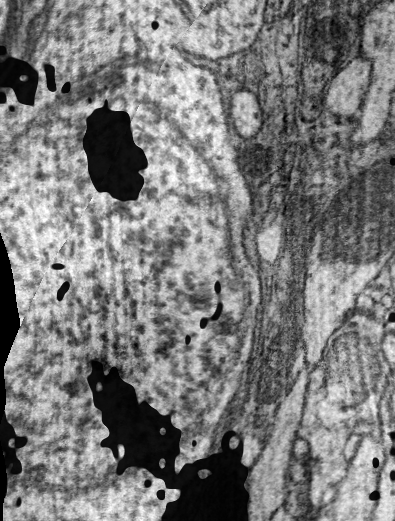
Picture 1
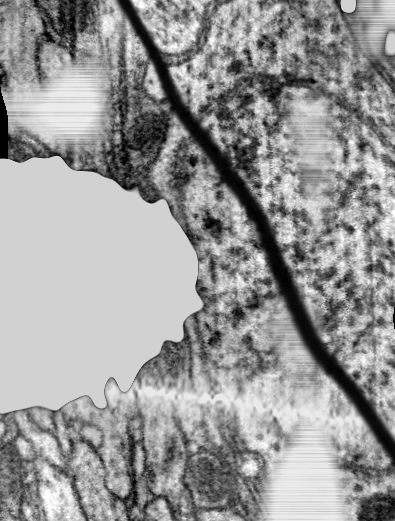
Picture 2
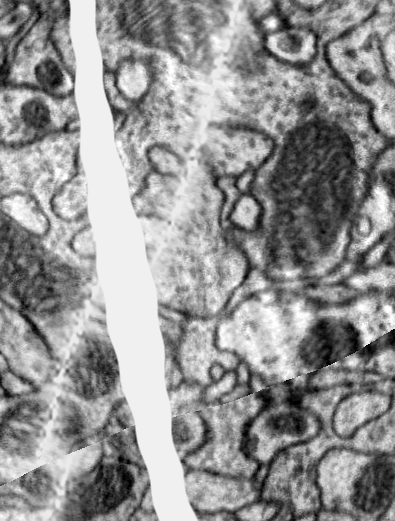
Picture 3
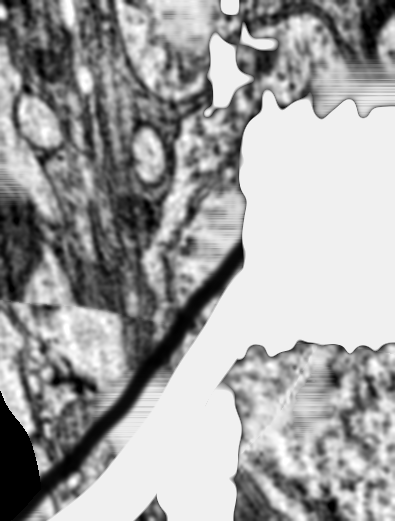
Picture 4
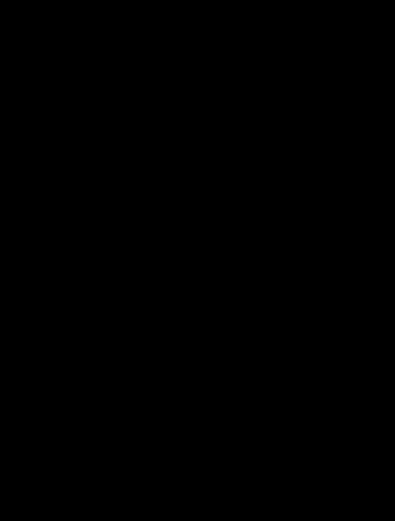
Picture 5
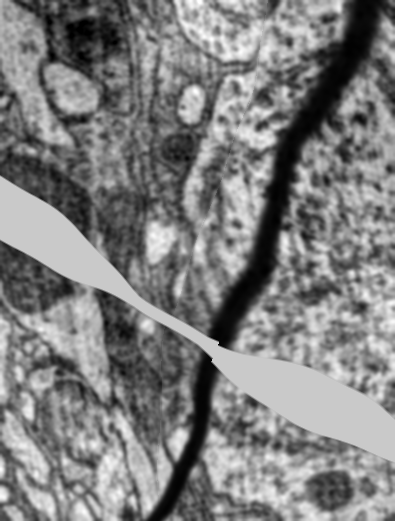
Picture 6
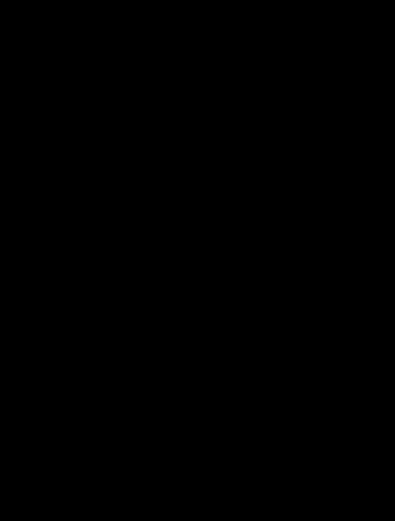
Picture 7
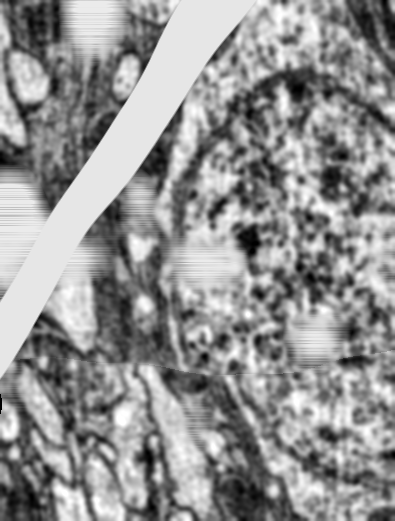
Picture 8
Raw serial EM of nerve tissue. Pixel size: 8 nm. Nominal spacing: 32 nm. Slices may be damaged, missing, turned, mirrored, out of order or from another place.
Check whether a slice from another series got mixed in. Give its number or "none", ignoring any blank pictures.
3

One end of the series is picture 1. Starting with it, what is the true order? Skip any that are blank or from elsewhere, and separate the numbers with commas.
1, 6, 8, 2, 4

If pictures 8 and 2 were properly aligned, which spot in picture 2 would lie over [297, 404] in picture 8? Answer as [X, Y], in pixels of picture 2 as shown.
[269, 384]

